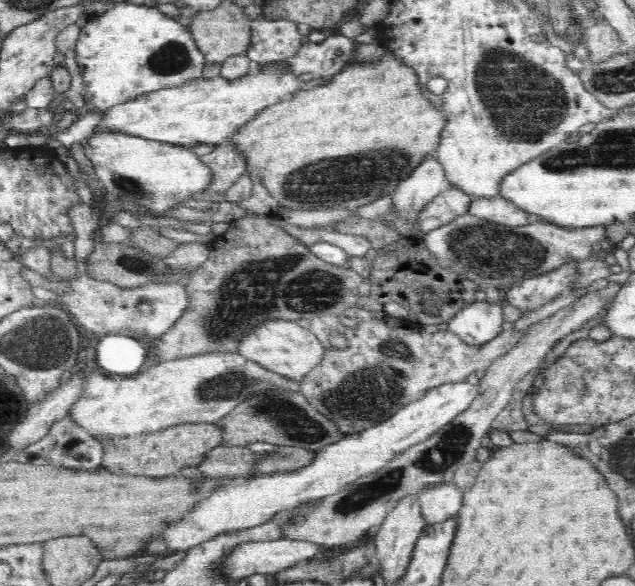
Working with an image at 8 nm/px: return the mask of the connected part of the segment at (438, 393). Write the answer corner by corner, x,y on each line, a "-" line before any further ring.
466,380
446,383
430,389
420,399
398,409
388,421
372,426
361,433
340,439
338,443
324,447
316,452
310,465
300,467
296,471
260,475
252,479
231,481
222,485
212,493
212,497
202,499
194,505
190,513
170,529
166,529
164,537
168,543
168,551
189,550
195,545
208,541
216,534
235,532
266,523
271,517
285,509
294,509
312,500
320,500
326,496
342,491
346,485
378,471
392,461
405,449
416,445
444,428
462,411
466,411
472,401
478,397
480,388

